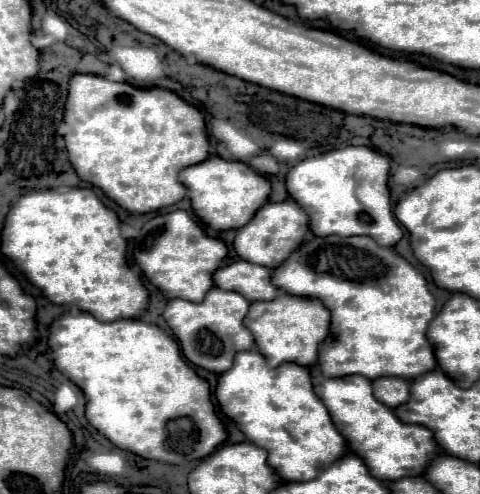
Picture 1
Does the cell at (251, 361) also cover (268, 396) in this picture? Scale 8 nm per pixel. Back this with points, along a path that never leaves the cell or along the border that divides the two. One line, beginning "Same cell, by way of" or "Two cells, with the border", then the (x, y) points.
Same cell, by way of (257, 362), (258, 391)

